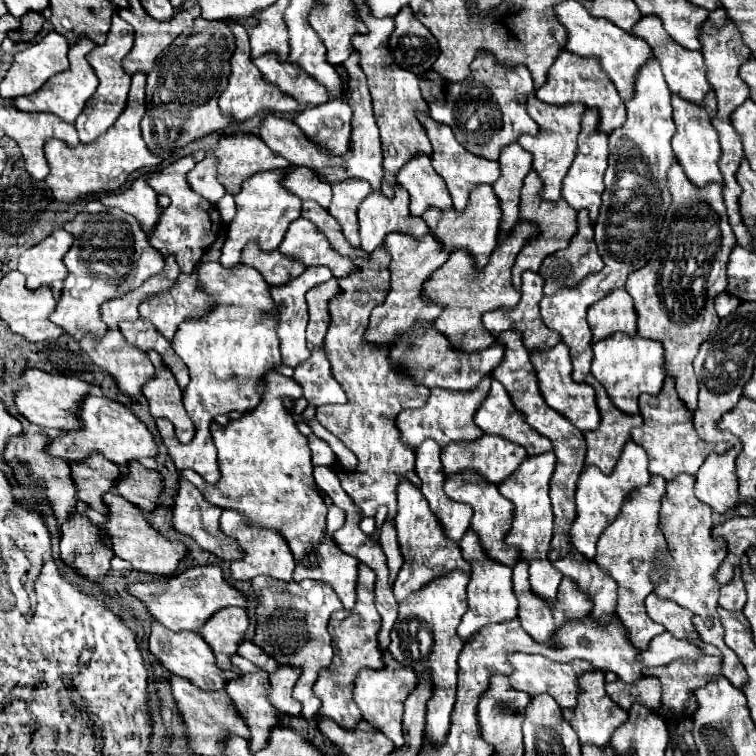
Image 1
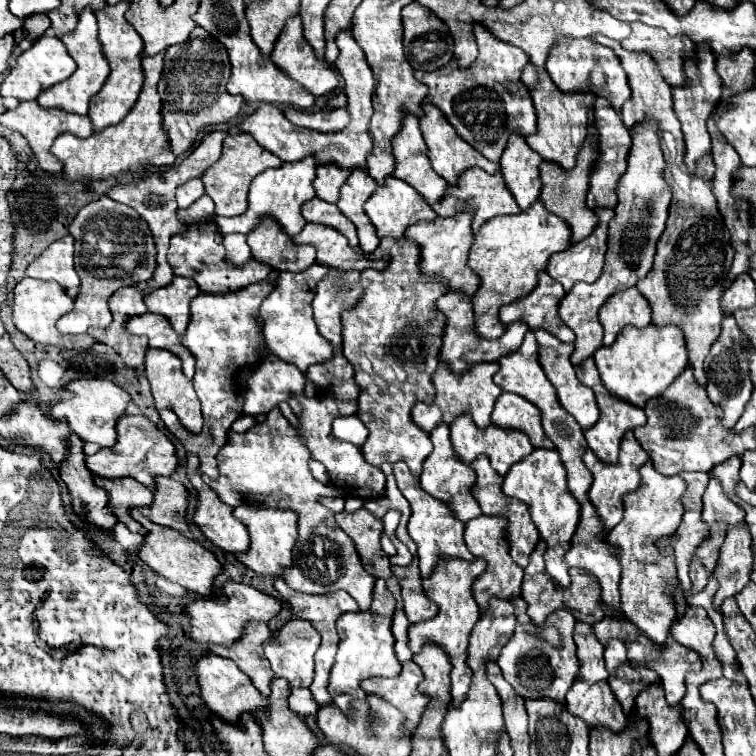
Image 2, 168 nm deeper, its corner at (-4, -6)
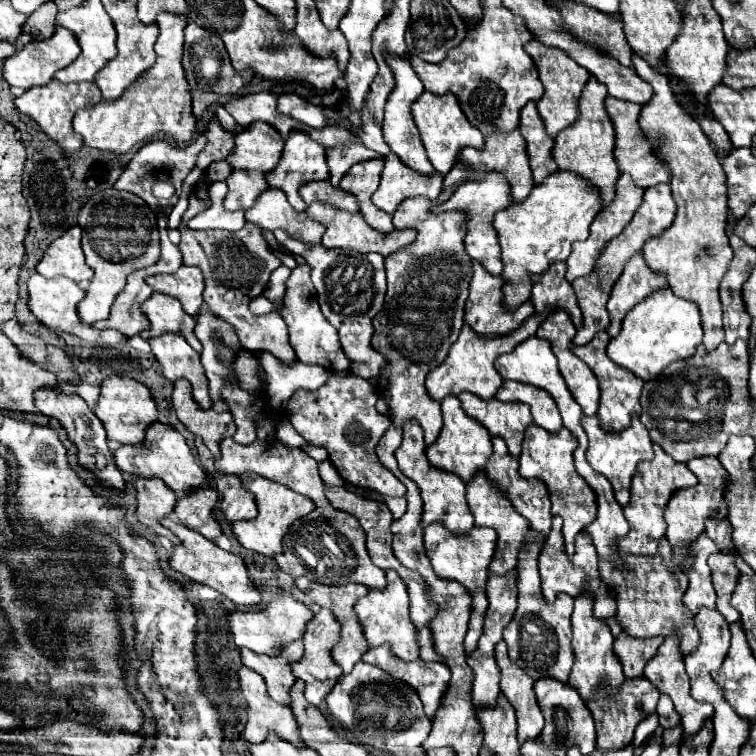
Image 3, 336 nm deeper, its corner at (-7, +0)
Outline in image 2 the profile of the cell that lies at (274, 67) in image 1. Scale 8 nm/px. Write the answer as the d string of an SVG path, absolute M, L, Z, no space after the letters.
M295 16L295 18L291 18L287 22L287 26L281 32L281 36L279 36L279 40L277 40L277 44L275 44L275 48L273 48L269 58L273 58L273 64L277 68L281 68L281 72L285 72L285 76L289 76L297 84L301 84L315 98L331 94L335 90L335 86L337 86L337 72L335 72L335 68L331 64L327 64L327 62L319 62L315 58L315 54L313 54L313 48L303 38L299 16Z

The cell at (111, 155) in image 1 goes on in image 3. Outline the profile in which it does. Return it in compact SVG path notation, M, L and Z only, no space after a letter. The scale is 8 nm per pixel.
M160 14L156 18L160 36L156 40L156 62L148 68L116 102L100 100L96 106L78 110L74 116L74 130L84 136L84 144L90 148L126 154L138 142L172 136L178 144L190 142L196 132L196 116L192 114L192 96L182 66L184 52L184 28L186 18L180 14Z

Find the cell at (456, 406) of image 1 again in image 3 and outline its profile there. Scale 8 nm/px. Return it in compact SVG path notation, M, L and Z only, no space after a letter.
M536 314L528 320L528 326L524 328L518 328L514 330L512 334L506 334L506 338L480 338L478 334L472 334L472 328L468 324L462 326L460 330L460 336L458 340L452 344L450 348L450 354L446 356L446 360L434 368L428 376L426 376L426 388L428 388L428 394L436 400L436 402L442 402L448 394L462 394L462 392L472 392L484 400L490 400L496 390L500 388L502 384L502 378L500 374L496 372L494 368L494 360L504 354L504 352L510 352L512 348L516 348L520 342L524 342L526 338L530 338L538 326L540 326L540 320L542 316Z

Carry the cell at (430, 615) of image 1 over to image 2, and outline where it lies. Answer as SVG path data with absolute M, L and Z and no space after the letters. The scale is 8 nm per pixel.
M445 556L445 560L441 558L437 562L435 572L427 580L423 580L423 592L433 604L437 604L437 614L429 620L409 626L409 648L413 650L413 654L417 654L425 644L435 644L435 646L443 648L445 654L449 656L449 662L453 666L449 708L457 708L465 700L465 694L471 684L471 668L465 664L467 644L469 644L467 640L469 640L469 634L471 634L475 622L481 616L479 606L471 596L471 584L473 584L473 576L477 578L483 570L485 570L485 560L481 560L481 558L475 558L471 562L461 560L461 558L447 558L447 556Z

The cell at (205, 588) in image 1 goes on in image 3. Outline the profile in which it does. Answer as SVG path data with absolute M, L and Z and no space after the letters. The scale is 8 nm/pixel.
M280 596L262 612L234 612L234 614L230 614L228 624L234 634L236 646L254 650L258 654L280 654L280 648L284 644L302 640L306 624L312 618L314 618L314 612L306 604L294 600L292 596Z

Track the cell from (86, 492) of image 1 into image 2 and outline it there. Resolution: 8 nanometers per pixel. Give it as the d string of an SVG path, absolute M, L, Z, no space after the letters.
M95 478L95 482L99 488L105 488L105 492L109 492L109 510L117 516L117 520L123 522L131 532L145 534L147 530L129 516L129 508L149 506L153 500L151 488L133 478L121 478L121 480Z

